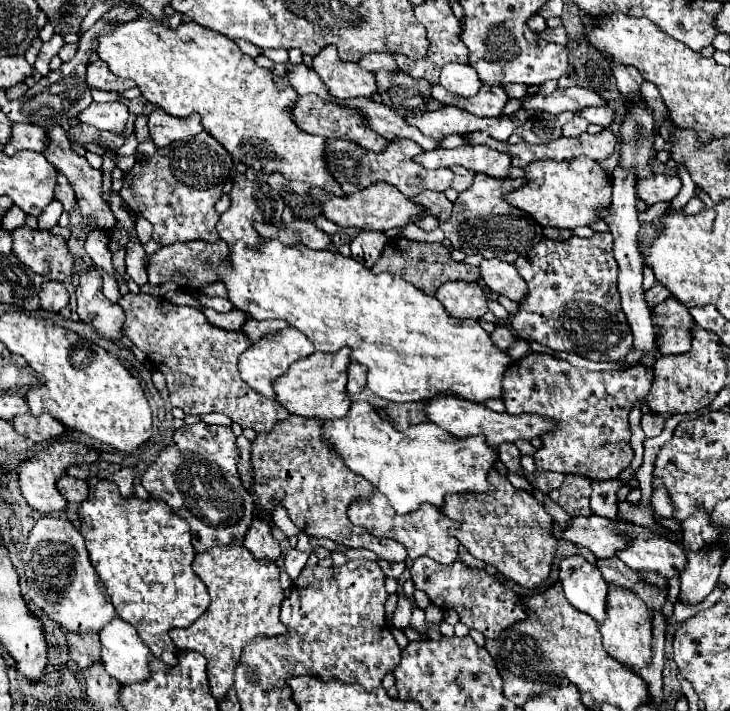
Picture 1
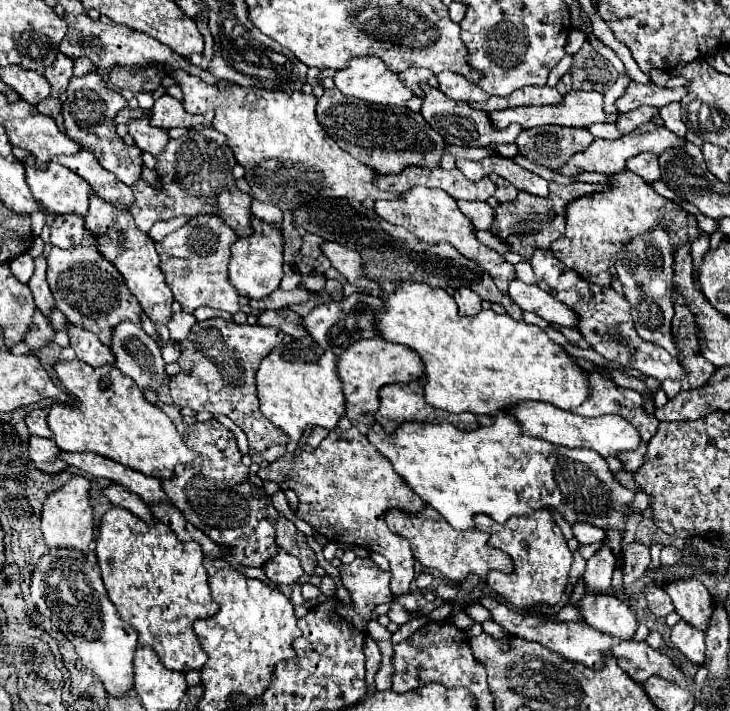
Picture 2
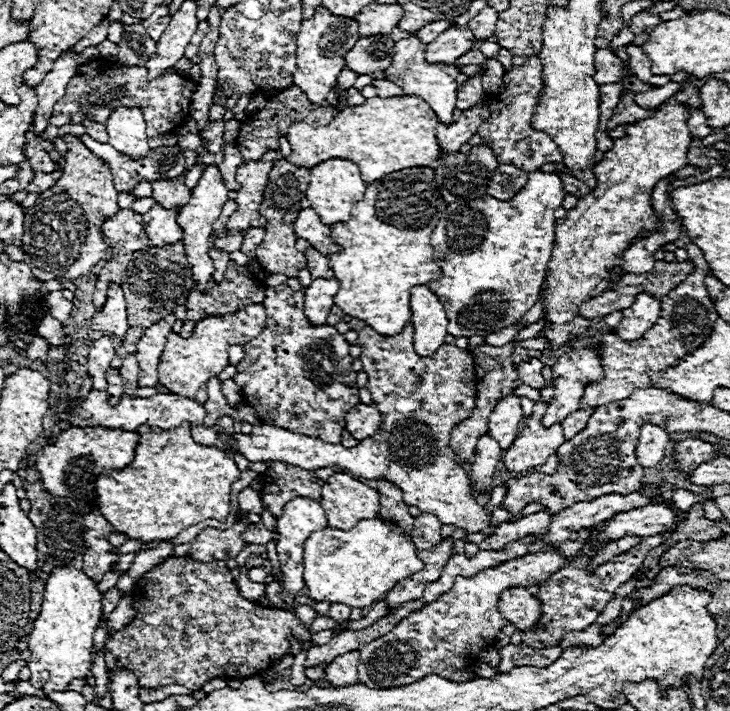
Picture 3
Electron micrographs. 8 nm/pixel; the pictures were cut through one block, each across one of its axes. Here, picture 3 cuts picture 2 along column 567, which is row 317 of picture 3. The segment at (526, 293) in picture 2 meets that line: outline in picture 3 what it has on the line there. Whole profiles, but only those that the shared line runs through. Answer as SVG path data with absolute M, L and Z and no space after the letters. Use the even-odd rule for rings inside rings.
M316 278L306 290L304 290L304 312L306 312L306 318L310 318L310 322L314 326L318 324L324 324L328 314L330 314L330 308L334 306L332 298L334 294L340 290L340 284L338 280L324 280L324 278Z

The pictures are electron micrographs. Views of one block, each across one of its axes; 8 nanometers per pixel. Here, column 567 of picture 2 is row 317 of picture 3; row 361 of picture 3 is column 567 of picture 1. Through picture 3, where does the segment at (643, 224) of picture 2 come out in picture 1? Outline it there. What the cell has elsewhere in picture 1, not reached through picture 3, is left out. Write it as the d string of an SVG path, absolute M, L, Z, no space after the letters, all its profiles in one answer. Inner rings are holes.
M574 158L564 162L554 160L540 160L526 166L526 180L528 184L520 190L514 190L506 196L512 206L528 212L538 224L552 226L552 228L578 228L578 226L592 226L600 218L600 210L610 206L612 182L610 174L602 170L602 166L592 158Z

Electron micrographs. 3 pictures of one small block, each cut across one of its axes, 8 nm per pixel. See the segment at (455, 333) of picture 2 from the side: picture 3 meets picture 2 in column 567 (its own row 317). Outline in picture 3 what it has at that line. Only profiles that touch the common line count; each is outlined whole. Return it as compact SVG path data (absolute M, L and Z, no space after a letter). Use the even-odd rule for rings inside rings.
M428 166L398 170L368 184L364 198L352 206L350 220L330 226L330 236L334 236L334 242L342 246L342 252L330 256L328 262L328 266L334 270L334 278L338 278L342 284L334 296L334 306L338 306L346 316L362 320L382 336L396 336L402 332L410 320L410 290L418 284L428 284L430 280L442 278L442 270L432 256L430 234L434 232L444 210L446 202L440 196L434 170Z

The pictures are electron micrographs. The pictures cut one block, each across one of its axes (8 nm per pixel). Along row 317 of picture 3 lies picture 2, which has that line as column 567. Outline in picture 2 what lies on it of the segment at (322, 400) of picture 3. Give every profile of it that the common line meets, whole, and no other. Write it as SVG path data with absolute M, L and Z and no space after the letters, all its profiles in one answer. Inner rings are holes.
M536 250L534 256L530 258L530 264L536 274L536 284L548 294L552 294L556 300L564 302L568 308L578 312L578 318L580 318L578 330L584 334L584 340L604 358L614 360L628 368L636 368L642 374L656 378L658 382L664 382L666 378L670 380L686 378L686 370L682 370L682 364L678 362L678 358L670 356L662 346L646 342L644 338L638 336L630 318L630 304L622 294L614 292L612 288L602 288L586 282L574 270L570 270L568 266L562 266L562 262L554 258L552 250Z

